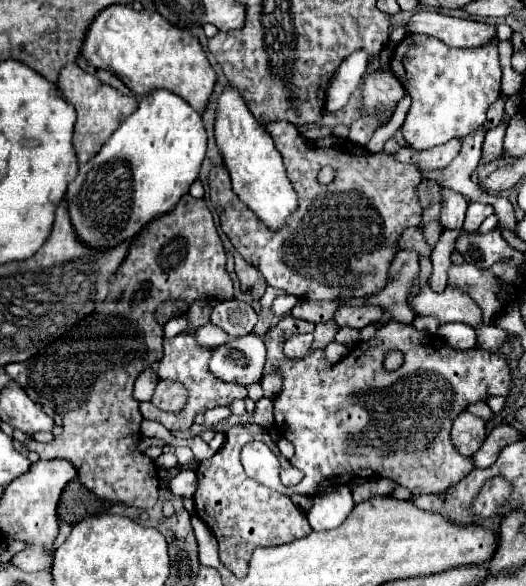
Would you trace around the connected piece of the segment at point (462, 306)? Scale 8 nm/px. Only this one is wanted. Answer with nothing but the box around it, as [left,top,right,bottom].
[412,281,482,330]

